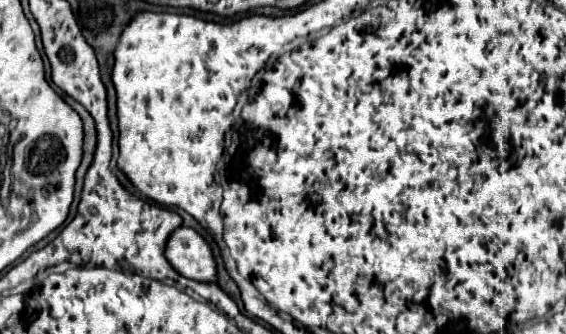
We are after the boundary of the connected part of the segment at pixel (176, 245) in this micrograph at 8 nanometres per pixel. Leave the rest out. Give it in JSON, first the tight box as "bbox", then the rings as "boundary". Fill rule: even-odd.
{"bbox":[166,229,218,283],"boundary":[[[176,229],[166,245],[166,259],[184,277],[194,281],[216,283],[218,271],[210,243],[194,229]]]}

